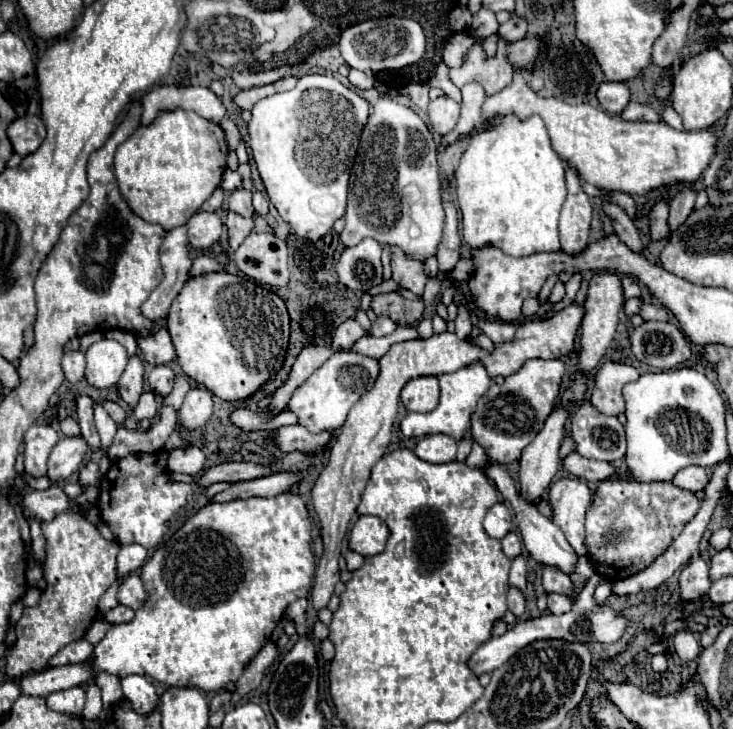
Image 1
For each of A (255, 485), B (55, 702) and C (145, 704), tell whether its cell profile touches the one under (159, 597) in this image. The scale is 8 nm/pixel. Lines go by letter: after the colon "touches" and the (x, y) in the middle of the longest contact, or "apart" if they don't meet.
A: touches (249, 497)
B: touches (64, 690)
C: touches (143, 676)

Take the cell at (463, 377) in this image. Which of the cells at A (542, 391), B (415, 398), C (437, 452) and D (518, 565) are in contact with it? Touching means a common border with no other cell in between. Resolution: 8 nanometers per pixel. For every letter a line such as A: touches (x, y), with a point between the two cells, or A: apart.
A: touches (476, 404)
B: touches (437, 403)
C: touches (438, 433)
D: apart

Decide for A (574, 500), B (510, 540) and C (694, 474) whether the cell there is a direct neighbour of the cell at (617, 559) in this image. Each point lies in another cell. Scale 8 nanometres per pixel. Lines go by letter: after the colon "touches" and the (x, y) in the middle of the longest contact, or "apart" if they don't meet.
A: touches (584, 524)
B: apart
C: touches (683, 488)

